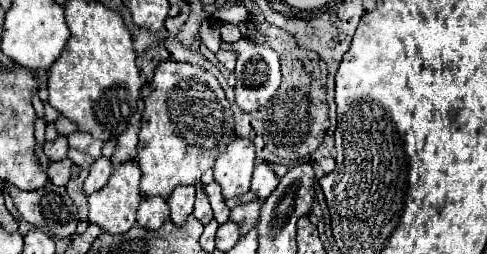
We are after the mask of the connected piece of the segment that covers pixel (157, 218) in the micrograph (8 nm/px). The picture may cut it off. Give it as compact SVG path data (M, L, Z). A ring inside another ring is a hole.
M145 196L137 210L137 224L149 230L161 228L161 224L169 218L169 206L165 198Z

